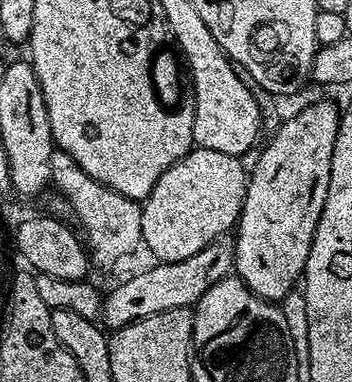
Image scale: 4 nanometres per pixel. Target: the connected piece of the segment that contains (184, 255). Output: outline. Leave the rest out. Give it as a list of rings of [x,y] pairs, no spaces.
[[[196,147],[158,179],[141,206],[142,241],[155,260],[186,260],[235,228],[247,187],[248,173],[241,163],[239,156]]]

